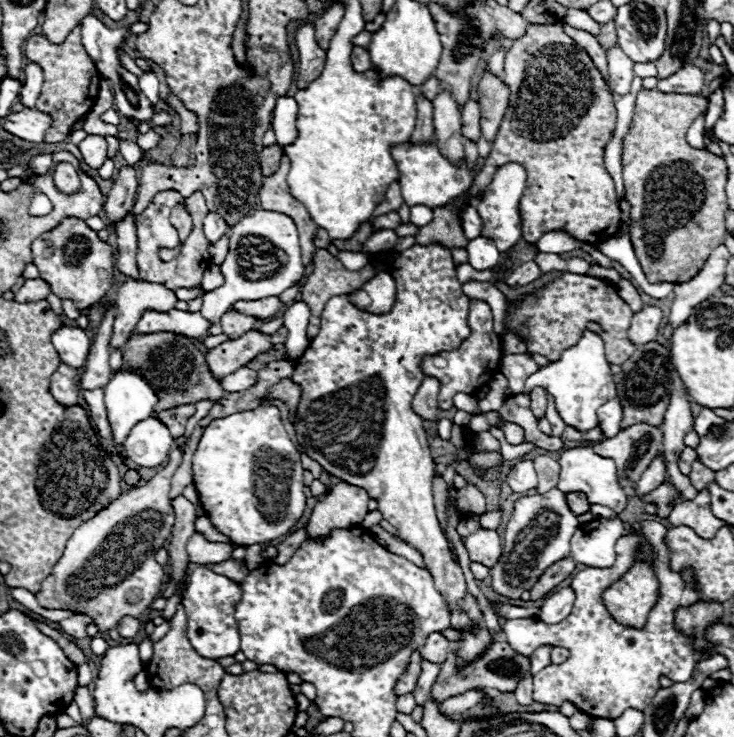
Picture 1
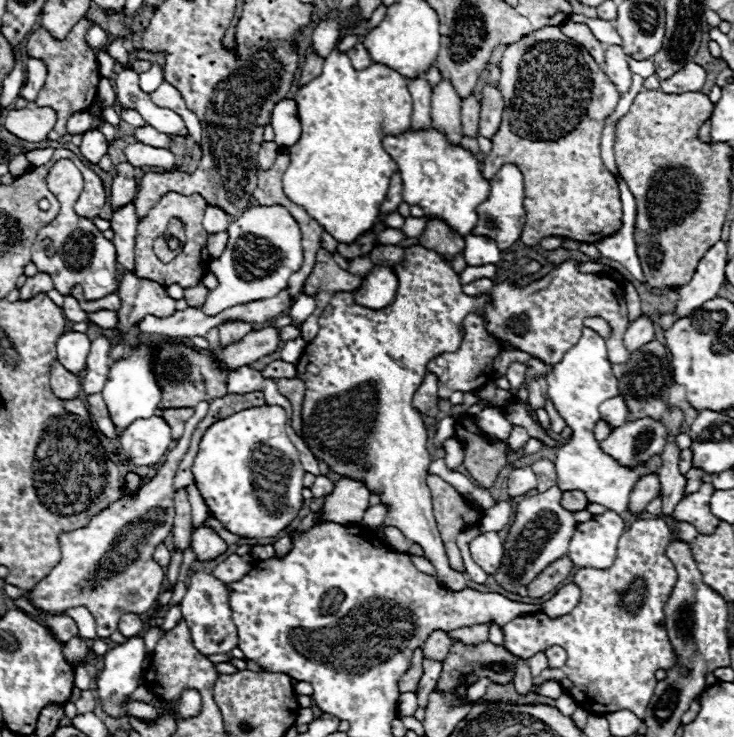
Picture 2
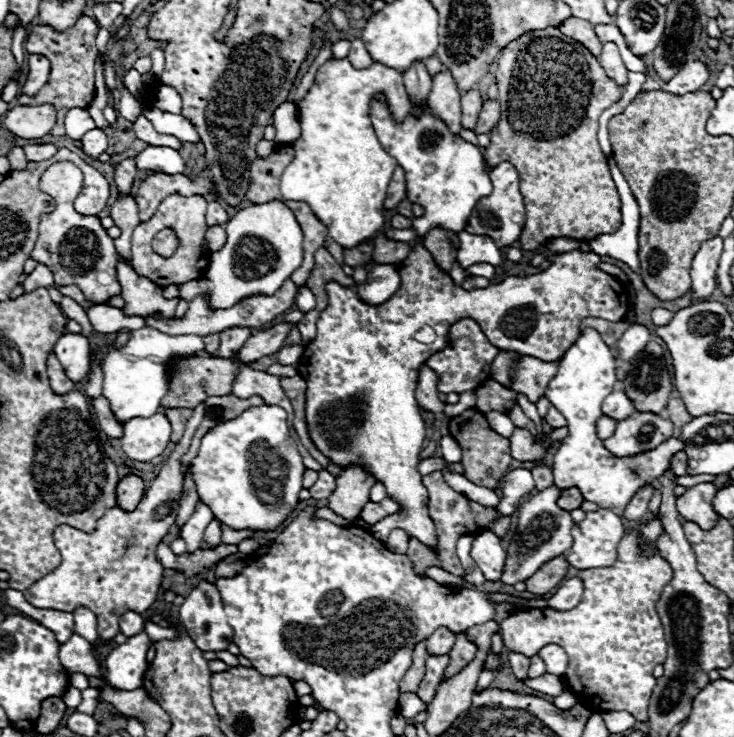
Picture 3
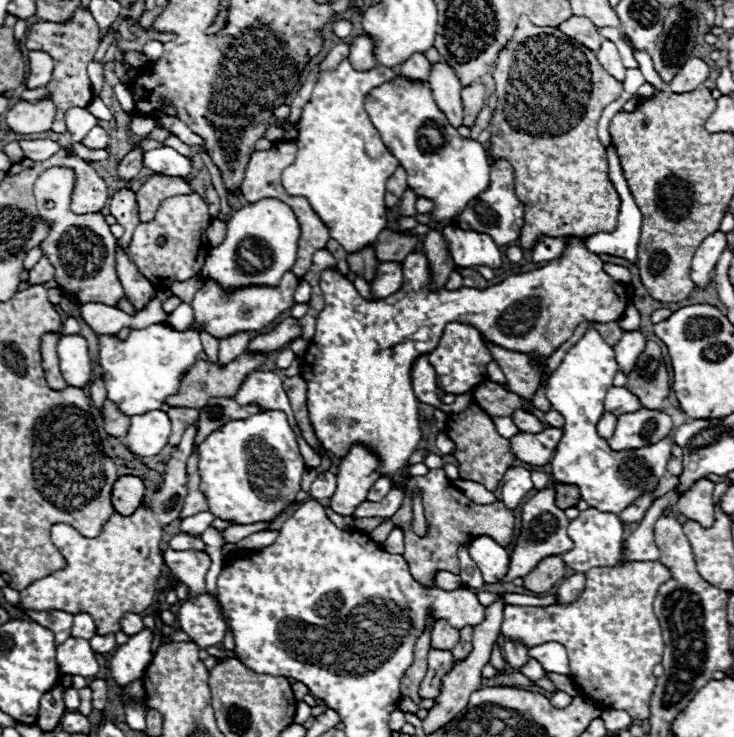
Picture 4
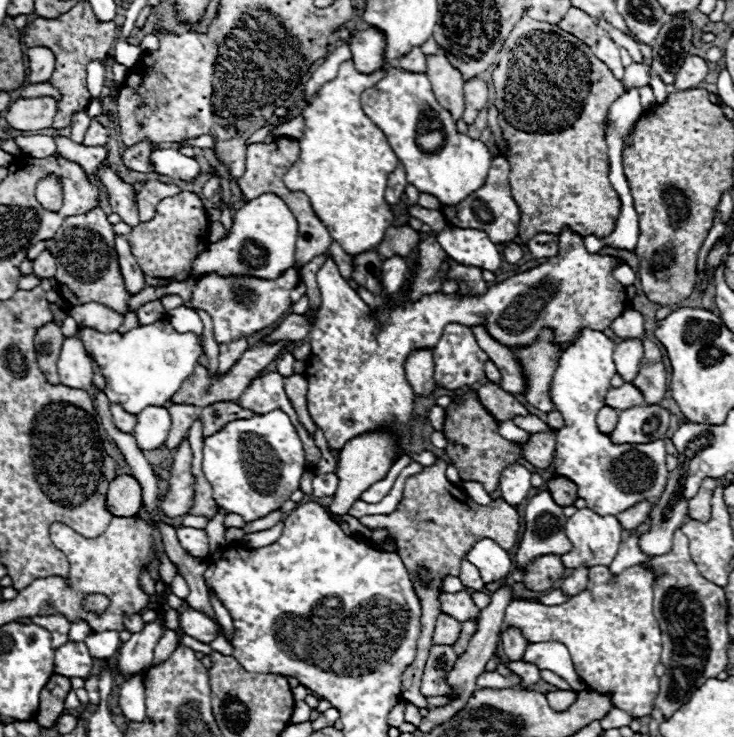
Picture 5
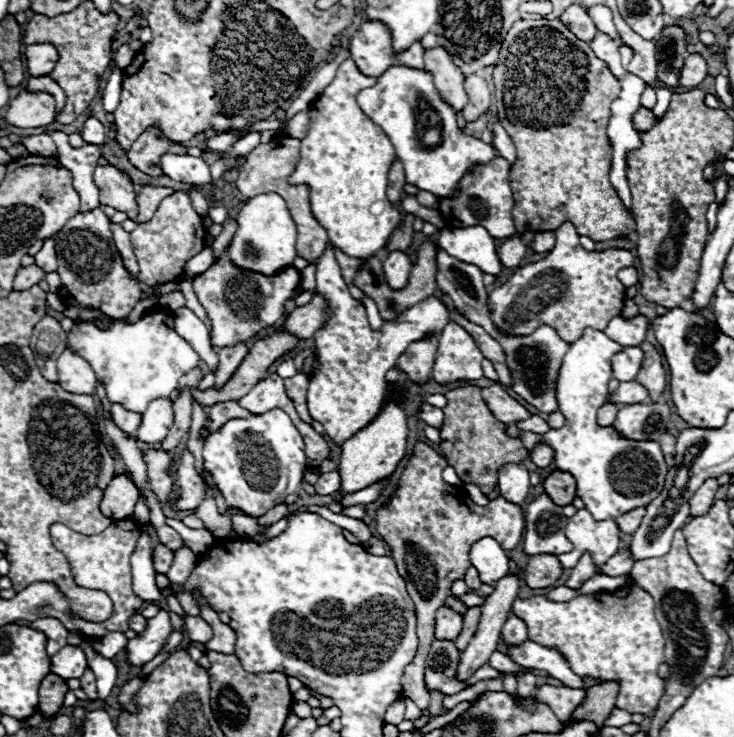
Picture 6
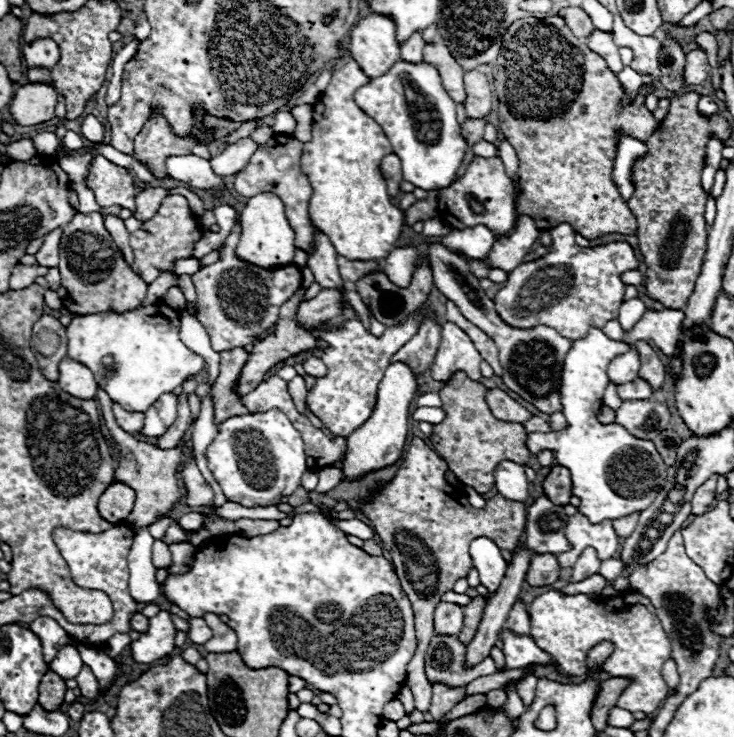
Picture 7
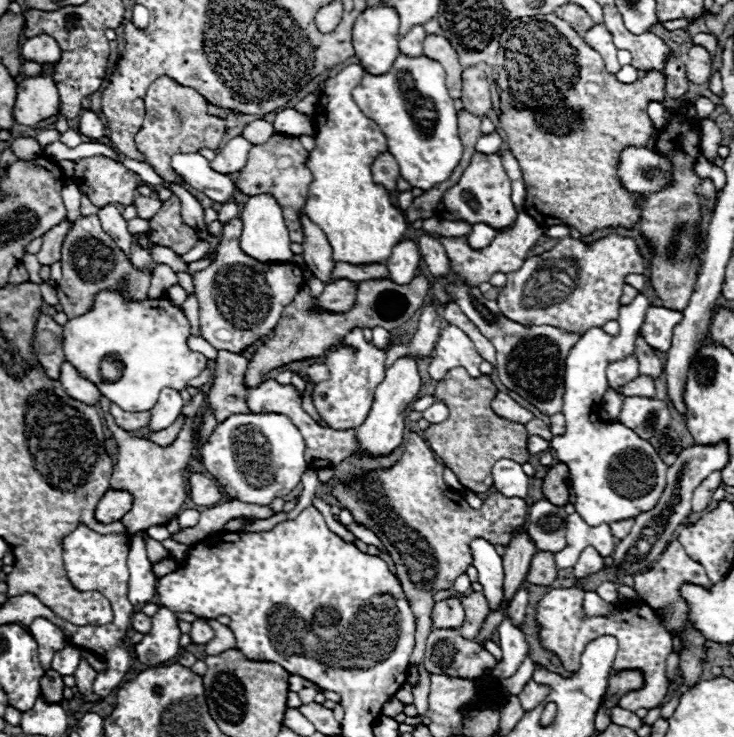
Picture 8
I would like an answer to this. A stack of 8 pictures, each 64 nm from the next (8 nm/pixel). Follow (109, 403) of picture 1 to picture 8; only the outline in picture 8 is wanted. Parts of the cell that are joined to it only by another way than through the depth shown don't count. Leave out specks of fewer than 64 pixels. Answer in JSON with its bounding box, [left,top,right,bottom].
[64,292,206,412]

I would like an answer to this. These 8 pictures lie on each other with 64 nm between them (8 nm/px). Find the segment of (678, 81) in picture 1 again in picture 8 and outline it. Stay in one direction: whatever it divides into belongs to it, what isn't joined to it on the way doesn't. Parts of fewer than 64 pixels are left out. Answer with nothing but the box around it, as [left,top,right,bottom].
[686,46,712,84]

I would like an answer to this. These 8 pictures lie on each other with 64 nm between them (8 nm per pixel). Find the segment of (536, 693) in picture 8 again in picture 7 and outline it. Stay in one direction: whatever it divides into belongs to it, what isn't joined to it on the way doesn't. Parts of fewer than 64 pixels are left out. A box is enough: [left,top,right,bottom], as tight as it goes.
[518,674,536,706]

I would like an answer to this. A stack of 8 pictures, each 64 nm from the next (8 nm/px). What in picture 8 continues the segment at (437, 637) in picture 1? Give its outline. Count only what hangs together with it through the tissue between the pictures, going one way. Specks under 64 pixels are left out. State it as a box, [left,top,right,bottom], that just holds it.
[432,598,464,630]

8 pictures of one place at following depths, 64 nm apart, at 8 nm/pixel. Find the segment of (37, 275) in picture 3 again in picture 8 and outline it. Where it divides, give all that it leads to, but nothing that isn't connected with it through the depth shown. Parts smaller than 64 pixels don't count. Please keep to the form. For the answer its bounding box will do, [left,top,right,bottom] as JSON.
[36,222,70,266]

